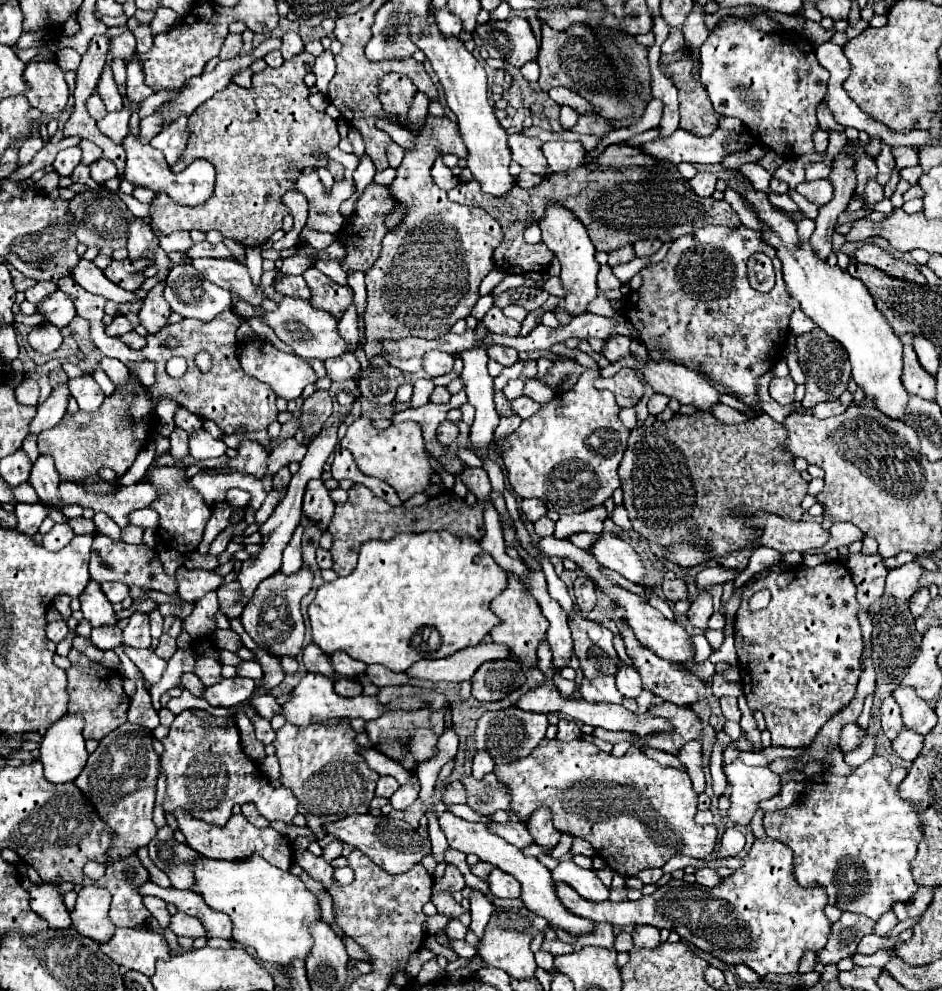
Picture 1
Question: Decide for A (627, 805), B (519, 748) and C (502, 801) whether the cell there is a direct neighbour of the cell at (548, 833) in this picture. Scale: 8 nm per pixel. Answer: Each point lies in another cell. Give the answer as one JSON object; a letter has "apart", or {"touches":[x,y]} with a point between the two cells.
{"A":{"touches":[551,816]},"B":"apart","C":"apart"}

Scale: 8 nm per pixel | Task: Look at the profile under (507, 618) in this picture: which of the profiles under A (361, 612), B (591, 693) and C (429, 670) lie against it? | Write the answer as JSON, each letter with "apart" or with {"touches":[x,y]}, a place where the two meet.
{"A":{"touches":[492,600]},"B":"apart","C":{"touches":[505,646]}}

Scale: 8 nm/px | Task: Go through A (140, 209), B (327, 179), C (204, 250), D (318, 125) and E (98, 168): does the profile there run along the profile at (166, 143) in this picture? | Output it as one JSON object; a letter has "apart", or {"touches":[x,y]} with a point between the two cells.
{"A":"apart","B":"apart","C":"apart","D":{"touches":[186,142]},"E":"apart"}

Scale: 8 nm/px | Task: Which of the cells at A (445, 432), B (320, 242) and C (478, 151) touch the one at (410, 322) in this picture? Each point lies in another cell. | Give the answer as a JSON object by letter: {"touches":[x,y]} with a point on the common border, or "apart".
{"A":"apart","B":"apart","C":{"touches":[462,140]}}

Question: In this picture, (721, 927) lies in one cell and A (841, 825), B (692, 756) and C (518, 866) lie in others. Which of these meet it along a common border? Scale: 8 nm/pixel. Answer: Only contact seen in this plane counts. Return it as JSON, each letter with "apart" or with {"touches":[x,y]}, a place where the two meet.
{"A":{"touches":[793,868]},"B":"apart","C":{"touches":[568,908]}}

